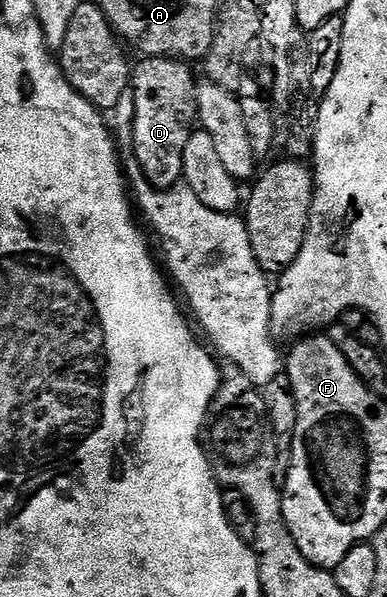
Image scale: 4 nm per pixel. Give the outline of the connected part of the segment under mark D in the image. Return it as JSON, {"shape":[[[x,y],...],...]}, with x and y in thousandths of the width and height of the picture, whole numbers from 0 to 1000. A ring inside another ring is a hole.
{"shape":[[[385,97],[351,104],[336,149],[346,161],[346,201],[336,206],[341,245],[375,300],[406,315],[442,315],[475,296],[470,261],[512,204],[512,136],[483,102],[463,97]]]}

